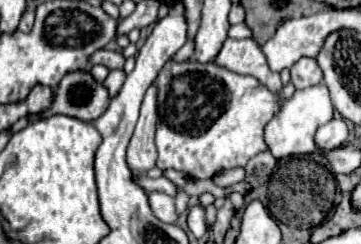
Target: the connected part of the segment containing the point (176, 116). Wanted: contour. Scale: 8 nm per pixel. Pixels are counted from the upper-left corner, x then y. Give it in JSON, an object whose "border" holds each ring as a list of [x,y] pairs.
{"border":[[[168,61],[158,75],[158,127],[156,127],[156,149],[158,149],[158,167],[176,169],[186,173],[192,179],[212,179],[224,169],[244,167],[260,151],[266,151],[262,139],[264,125],[278,113],[280,95],[272,93],[260,81],[232,73],[216,63],[198,63],[198,61]]]}

